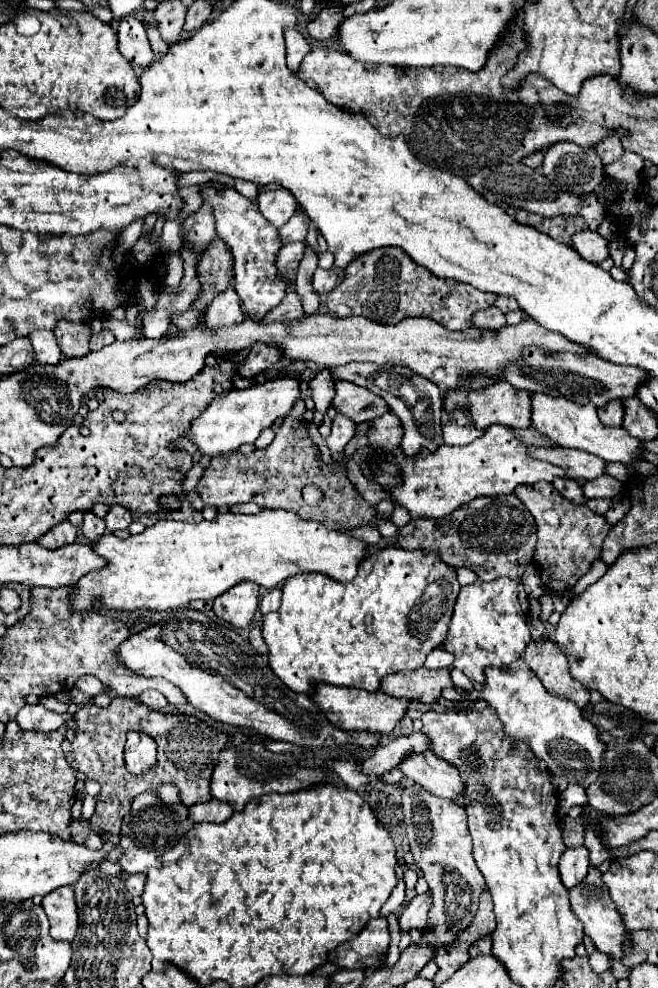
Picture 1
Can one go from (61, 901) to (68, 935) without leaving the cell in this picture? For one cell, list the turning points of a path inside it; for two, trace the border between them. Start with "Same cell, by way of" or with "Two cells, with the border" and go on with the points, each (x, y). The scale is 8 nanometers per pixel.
Same cell, by way of (66, 918)

